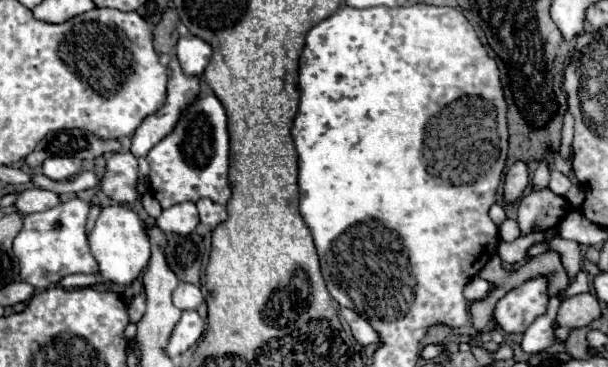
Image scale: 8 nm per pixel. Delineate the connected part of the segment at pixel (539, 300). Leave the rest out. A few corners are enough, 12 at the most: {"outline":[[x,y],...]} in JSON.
{"outline":[[533,278],[495,304],[495,322],[521,334],[545,314],[547,280]]}

